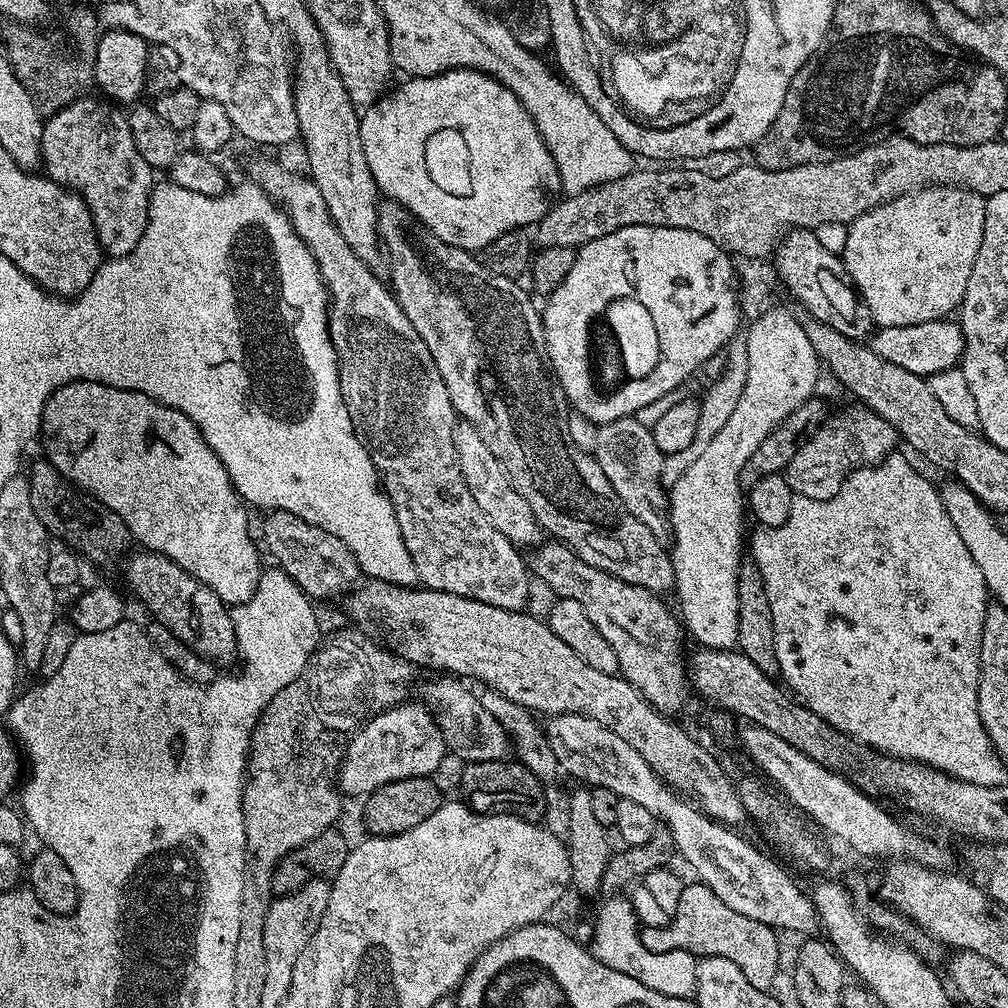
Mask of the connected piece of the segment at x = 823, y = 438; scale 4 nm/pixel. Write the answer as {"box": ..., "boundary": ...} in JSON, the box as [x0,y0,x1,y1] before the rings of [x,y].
{"box":[786,406,898,500],"boundary":[[[855,406],[856,408],[844,408],[841,412],[836,412],[827,417],[820,428],[810,436],[807,442],[790,458],[786,469],[788,485],[792,487],[796,496],[805,496],[815,500],[825,500],[834,498],[842,486],[842,482],[852,472],[857,472],[859,468],[869,468],[872,464],[879,464],[887,456],[893,455],[897,451],[898,433],[890,422],[886,422],[878,413],[870,408]]]}

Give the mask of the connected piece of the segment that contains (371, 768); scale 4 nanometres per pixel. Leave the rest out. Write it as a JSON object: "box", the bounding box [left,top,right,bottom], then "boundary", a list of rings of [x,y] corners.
{"box":[338,702,446,797],"boundary":[[[405,702],[378,713],[355,732],[344,749],[338,787],[345,797],[368,797],[371,792],[402,778],[432,776],[446,757],[444,735],[435,715],[423,703]]]}

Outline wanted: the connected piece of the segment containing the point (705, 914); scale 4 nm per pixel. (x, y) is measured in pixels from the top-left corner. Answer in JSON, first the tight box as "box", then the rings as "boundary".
{"box":[646,882,780,990],"boundary":[[[691,882],[680,892],[676,900],[676,912],[671,913],[669,924],[672,926],[672,944],[648,944],[646,950],[651,952],[669,952],[682,950],[697,958],[713,956],[714,958],[730,958],[742,974],[746,974],[746,982],[750,986],[768,990],[773,986],[776,975],[780,972],[780,940],[777,929],[766,926],[762,922],[754,922],[754,918],[746,918],[746,914],[738,914],[738,910],[730,910],[714,890],[705,884]]]}

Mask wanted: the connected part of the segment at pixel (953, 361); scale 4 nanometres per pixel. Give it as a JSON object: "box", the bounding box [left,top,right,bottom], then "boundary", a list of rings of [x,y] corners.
{"box":[870,318,964,377],"boundary":[[[945,318],[918,322],[914,326],[877,327],[870,336],[870,347],[874,354],[910,370],[910,374],[929,377],[947,368],[955,368],[961,363],[964,354],[964,335],[955,319]]]}

